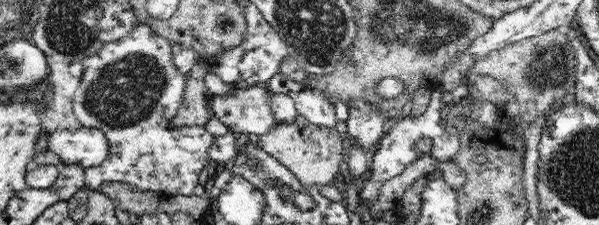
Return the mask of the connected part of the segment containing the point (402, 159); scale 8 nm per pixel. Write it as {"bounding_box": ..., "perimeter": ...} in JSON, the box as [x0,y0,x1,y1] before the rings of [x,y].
{"bounding_box":[361,90,458,204],"perimeter":[[[439,90],[432,94],[430,105],[427,107],[425,113],[422,113],[420,117],[412,118],[411,115],[404,117],[401,120],[393,121],[386,129],[383,137],[381,138],[381,146],[379,151],[375,153],[373,157],[373,164],[371,166],[371,178],[366,183],[361,184],[361,196],[365,199],[366,204],[377,200],[377,196],[380,194],[381,186],[383,182],[400,174],[404,171],[405,167],[409,165],[415,159],[415,153],[418,150],[415,149],[414,143],[420,137],[428,136],[432,138],[433,148],[431,155],[436,160],[444,162],[444,159],[452,157],[456,151],[458,151],[458,139],[449,136],[444,129],[444,124],[441,121],[441,115],[439,114],[439,108],[441,107],[441,98],[443,93]]]}

